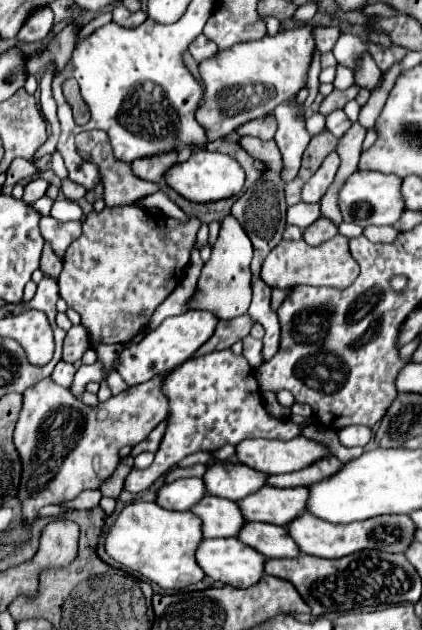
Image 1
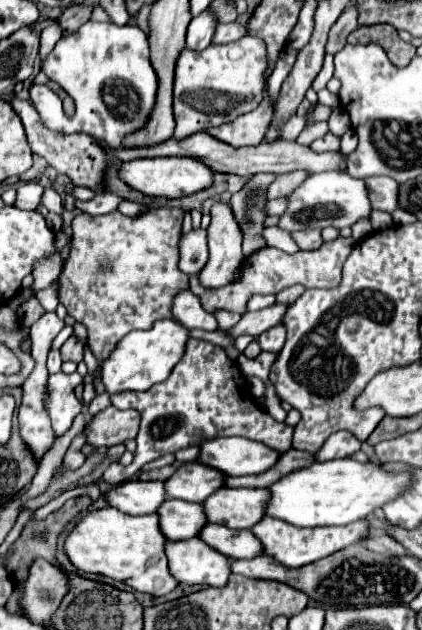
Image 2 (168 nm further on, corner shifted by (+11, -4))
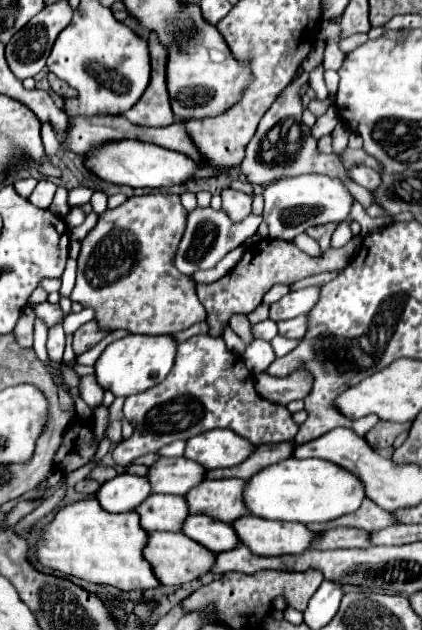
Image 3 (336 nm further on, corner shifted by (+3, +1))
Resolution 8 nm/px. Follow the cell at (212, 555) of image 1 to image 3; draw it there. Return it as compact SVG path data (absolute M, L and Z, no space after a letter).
M152 533L148 545L144 549L144 557L150 561L156 577L162 585L182 585L198 579L212 571L212 561L216 561L216 553L192 541L184 533Z

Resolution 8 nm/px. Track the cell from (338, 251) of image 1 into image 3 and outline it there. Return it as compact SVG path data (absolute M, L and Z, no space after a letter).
M354 235L342 249L330 249L322 253L320 257L310 257L304 251L300 251L292 241L282 241L282 239L262 239L258 243L252 243L246 247L242 261L232 269L232 273L224 275L220 281L208 283L208 285L196 285L196 293L206 307L208 313L208 325L210 325L210 335L222 335L224 325L234 313L250 313L256 309L264 297L264 293L276 285L284 283L290 285L298 279L316 275L316 273L326 273L326 271L340 271L344 269L360 251L360 241L362 235Z

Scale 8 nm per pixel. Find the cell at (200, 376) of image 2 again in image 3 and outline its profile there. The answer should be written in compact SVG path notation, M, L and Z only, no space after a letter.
M194 335L180 343L174 369L168 377L144 393L126 397L124 417L132 423L134 435L112 451L114 463L120 469L126 469L136 457L156 453L178 439L188 441L210 429L232 429L254 445L294 441L298 433L292 413L284 405L264 401L256 393L254 375L246 369L242 357L234 355L222 337L212 335Z

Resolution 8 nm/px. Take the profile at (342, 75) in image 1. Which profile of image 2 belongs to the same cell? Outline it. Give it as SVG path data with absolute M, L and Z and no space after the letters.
M326 88L318 92L318 104L324 104L324 106L328 106L328 108L332 108L332 110L336 110L336 108L340 106L340 104L338 104L338 96L332 94L332 92L328 92Z

